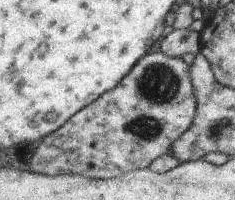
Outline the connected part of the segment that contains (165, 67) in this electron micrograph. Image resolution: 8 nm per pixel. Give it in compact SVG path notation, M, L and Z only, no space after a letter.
M156 50L143 57L117 89L77 113L57 133L43 140L32 158L32 170L52 177L87 175L92 179L112 179L131 171L149 169L157 158L172 154L174 144L194 125L197 118L198 95L192 66L180 56L169 56L163 50Z

